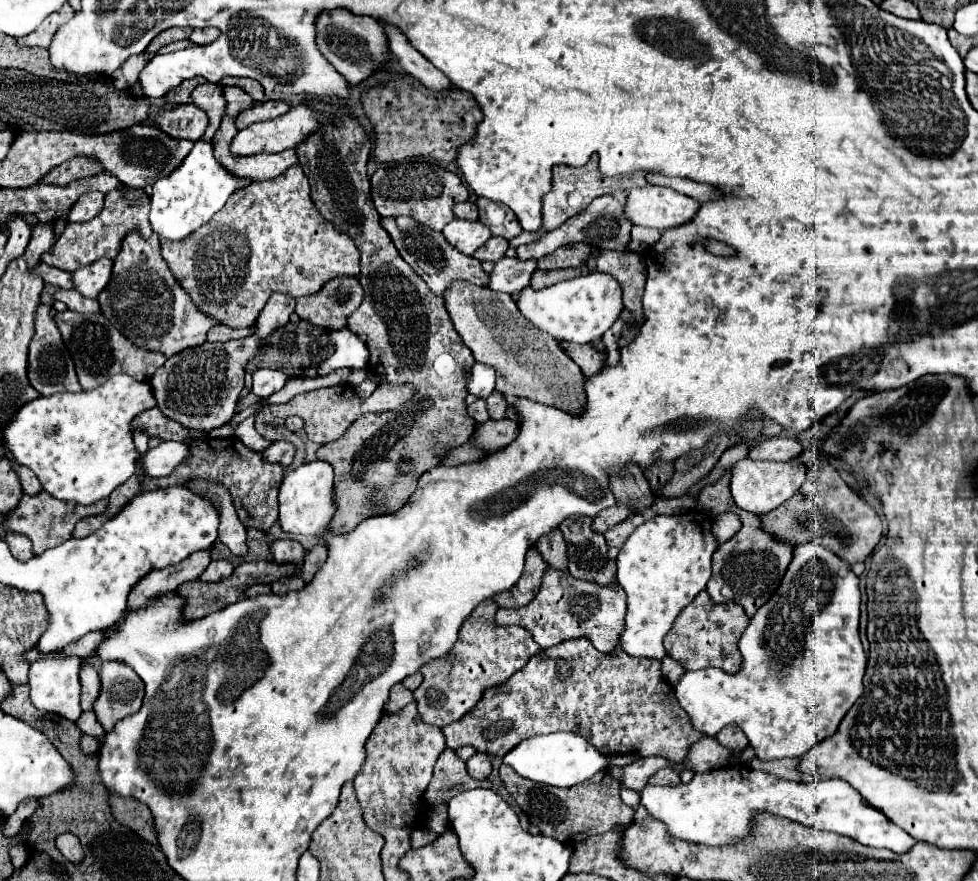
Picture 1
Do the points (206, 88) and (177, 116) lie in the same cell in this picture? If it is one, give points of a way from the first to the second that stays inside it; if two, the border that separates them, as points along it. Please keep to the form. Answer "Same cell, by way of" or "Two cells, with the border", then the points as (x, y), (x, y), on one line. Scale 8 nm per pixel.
Two cells, with the border (190, 102), (193, 102), (201, 111), (204, 111), (204, 114), (207, 114), (208, 117), (208, 127), (205, 129), (201, 140)

